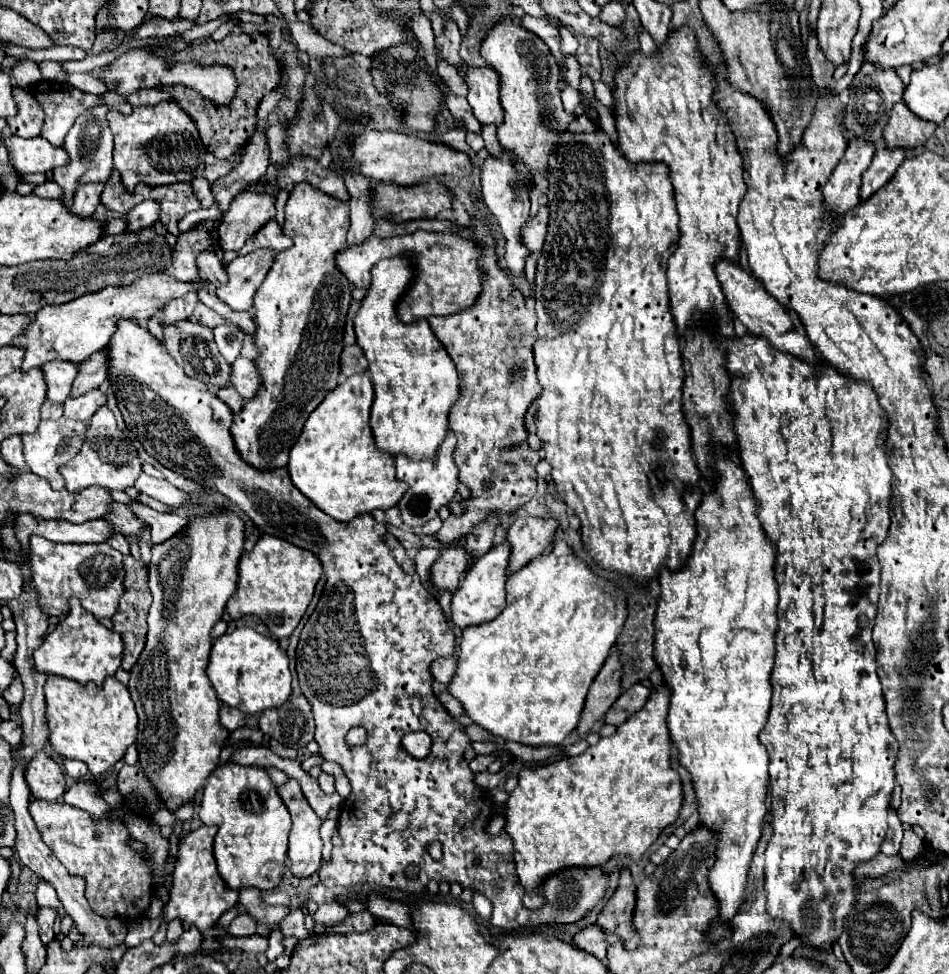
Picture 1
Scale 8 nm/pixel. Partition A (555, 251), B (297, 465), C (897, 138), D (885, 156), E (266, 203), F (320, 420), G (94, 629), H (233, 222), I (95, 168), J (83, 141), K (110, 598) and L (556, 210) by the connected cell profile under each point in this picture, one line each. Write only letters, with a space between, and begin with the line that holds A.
A L
B F
C
D
E H
G
I J
K

